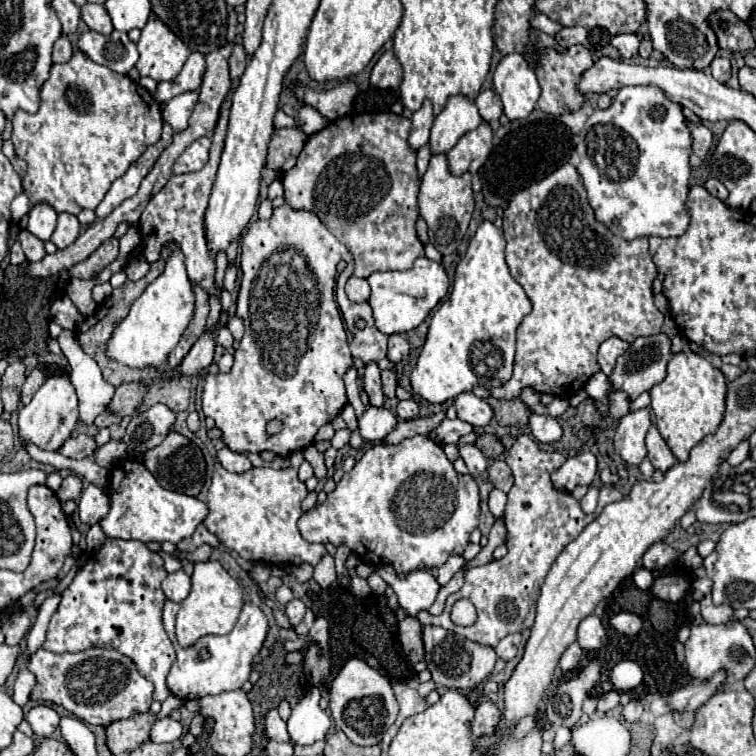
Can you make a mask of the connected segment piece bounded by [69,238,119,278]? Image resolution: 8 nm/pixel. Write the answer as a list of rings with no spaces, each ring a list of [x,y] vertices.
[[[111,238],[111,240],[105,240],[87,260],[83,260],[81,264],[73,266],[69,270],[71,276],[75,278],[93,278],[95,274],[99,274],[109,262],[113,262],[119,254],[119,240],[117,238]]]

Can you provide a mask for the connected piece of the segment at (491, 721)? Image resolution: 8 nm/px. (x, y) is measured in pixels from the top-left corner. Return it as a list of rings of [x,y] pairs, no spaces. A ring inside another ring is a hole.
[[[483,700],[477,710],[475,710],[475,718],[473,718],[473,724],[471,724],[471,734],[477,738],[481,734],[491,734],[499,722],[499,716],[501,716],[501,710],[489,702],[489,700]]]

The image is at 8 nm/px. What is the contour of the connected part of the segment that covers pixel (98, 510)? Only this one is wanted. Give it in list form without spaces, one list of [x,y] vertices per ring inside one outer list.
[[[87,484],[79,502],[79,516],[81,522],[89,522],[95,524],[99,522],[101,516],[105,516],[109,510],[109,498],[105,494],[105,490],[101,490],[95,484]]]

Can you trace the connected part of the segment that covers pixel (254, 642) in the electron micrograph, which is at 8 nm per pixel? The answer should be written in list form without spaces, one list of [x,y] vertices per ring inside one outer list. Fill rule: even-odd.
[[[167,600],[165,608],[163,608],[163,624],[167,630],[167,636],[173,640],[173,646],[177,650],[177,658],[167,674],[167,688],[181,700],[197,700],[203,698],[207,694],[221,694],[225,690],[239,690],[241,684],[249,678],[251,674],[251,662],[255,658],[255,654],[259,654],[263,640],[267,636],[267,618],[265,614],[253,606],[253,604],[245,604],[239,620],[235,624],[235,628],[225,634],[225,636],[205,636],[201,640],[197,640],[197,644],[193,644],[193,648],[181,648],[177,644],[175,638],[175,616],[179,612],[179,604]],[[201,648],[209,648],[211,658],[207,662],[201,662],[197,658]]]

